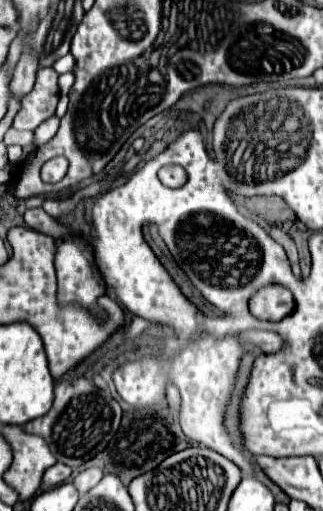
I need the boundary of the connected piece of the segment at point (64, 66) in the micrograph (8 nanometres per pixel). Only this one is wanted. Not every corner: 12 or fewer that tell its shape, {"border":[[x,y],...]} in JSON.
{"border":[[66,54],[52,66],[58,74],[74,72],[74,56]]}

